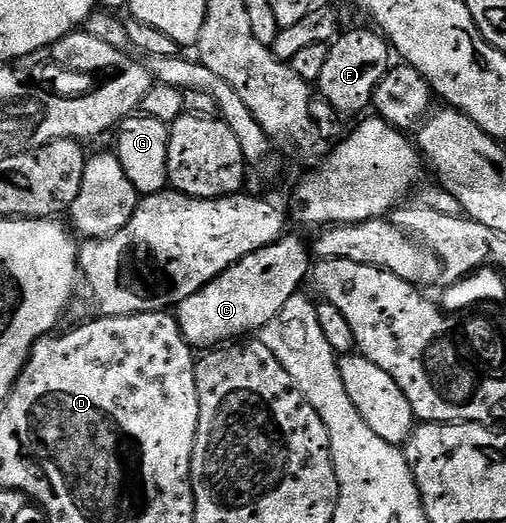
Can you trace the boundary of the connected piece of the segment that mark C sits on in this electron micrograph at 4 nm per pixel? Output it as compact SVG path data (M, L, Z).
M283 236L269 246L251 252L234 266L213 278L199 292L187 296L176 307L181 335L198 351L205 352L234 340L244 339L252 330L264 331L280 318L283 308L302 289L301 281L311 274L311 250L297 238Z

